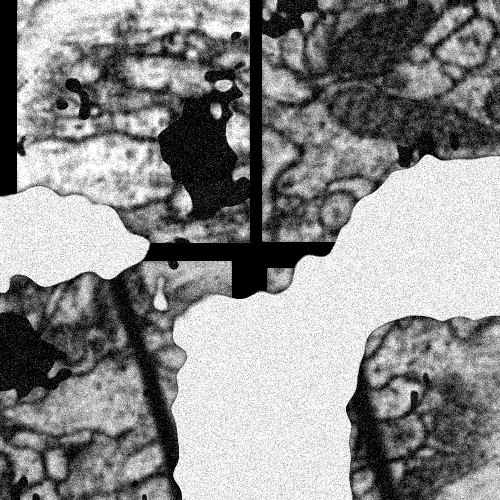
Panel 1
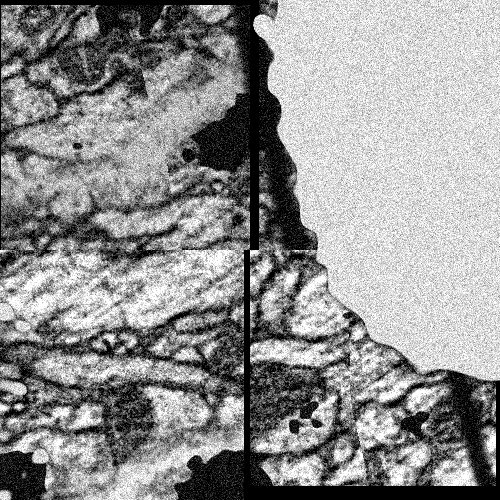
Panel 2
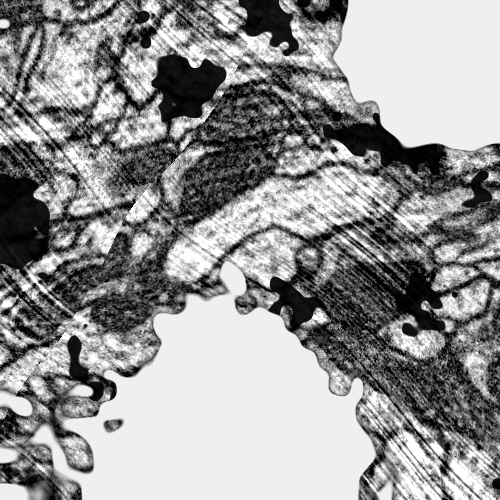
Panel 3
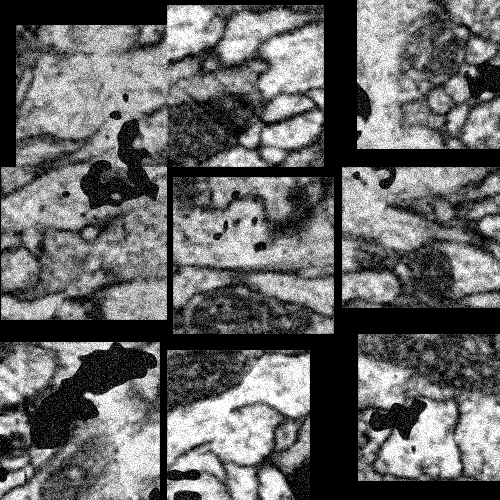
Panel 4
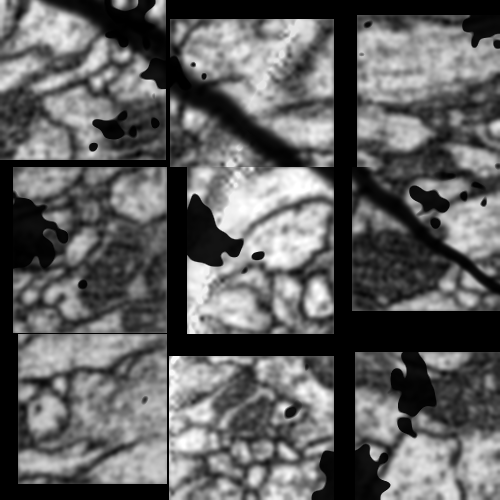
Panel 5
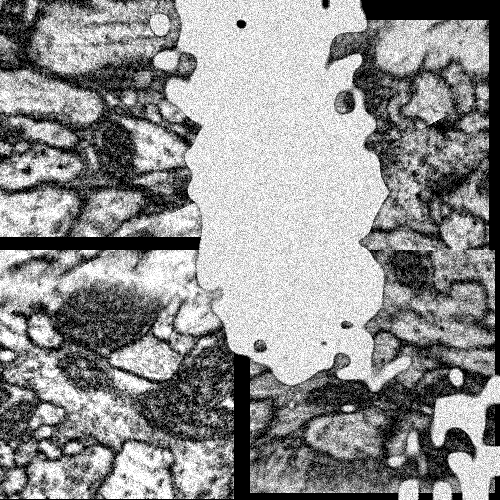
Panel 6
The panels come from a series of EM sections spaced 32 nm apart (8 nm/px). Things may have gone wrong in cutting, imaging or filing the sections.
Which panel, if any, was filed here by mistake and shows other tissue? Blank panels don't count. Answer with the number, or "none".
none

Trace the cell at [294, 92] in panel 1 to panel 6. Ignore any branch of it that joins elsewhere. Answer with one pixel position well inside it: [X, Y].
[428, 97]

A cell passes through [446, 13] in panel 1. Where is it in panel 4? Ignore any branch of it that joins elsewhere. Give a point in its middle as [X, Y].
[284, 106]

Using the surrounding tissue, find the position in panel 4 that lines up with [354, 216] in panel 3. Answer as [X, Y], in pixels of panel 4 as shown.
[189, 48]

